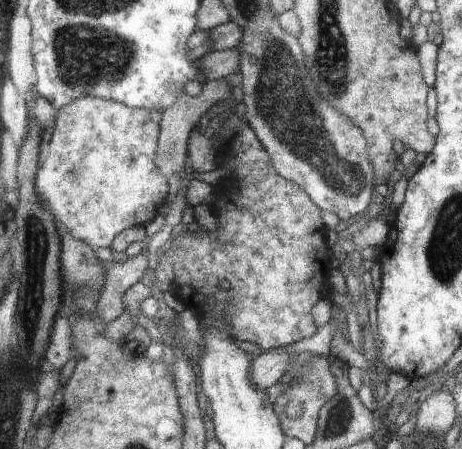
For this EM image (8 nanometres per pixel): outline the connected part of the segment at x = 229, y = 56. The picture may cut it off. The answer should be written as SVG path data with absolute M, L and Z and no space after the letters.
M238 48L224 51L210 51L199 59L203 80L220 80L227 74L238 73L242 57L242 52Z

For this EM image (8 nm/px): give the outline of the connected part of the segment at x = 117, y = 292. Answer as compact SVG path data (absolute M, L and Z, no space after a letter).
M140 254L129 261L106 262L107 285L100 296L102 304L98 303L97 317L100 317L106 324L120 318L128 311L125 304L126 293L138 282L142 281L146 270L150 267L150 260L144 266L144 258L148 256Z

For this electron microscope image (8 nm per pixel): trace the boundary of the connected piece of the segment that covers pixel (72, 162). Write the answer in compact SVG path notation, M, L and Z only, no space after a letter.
M96 95L79 98L78 101L74 101L67 108L58 111L55 131L49 146L49 156L37 176L37 189L40 191L43 203L50 207L50 210L57 218L58 225L60 228L64 228L64 232L74 234L76 238L84 240L84 242L87 242L95 249L112 248L119 234L132 227L144 226L146 222L151 222L157 215L162 213L162 210L167 205L166 196L170 192L170 184L168 184L168 177L161 171L161 166L158 162L160 147L161 124L158 117L152 114L152 111L148 109L135 109L125 105L123 102L113 101L106 97L97 97Z

